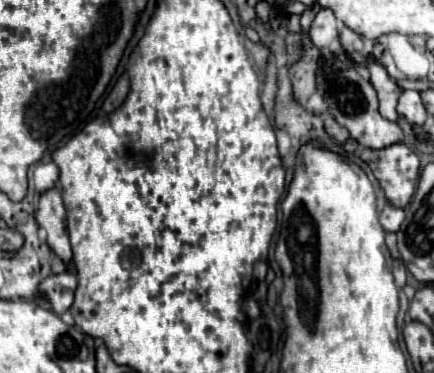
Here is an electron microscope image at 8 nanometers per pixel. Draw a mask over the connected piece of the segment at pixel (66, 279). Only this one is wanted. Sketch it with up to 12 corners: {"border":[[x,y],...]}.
{"border":[[64,271],[40,283],[40,293],[58,315],[74,301],[78,279]]}

